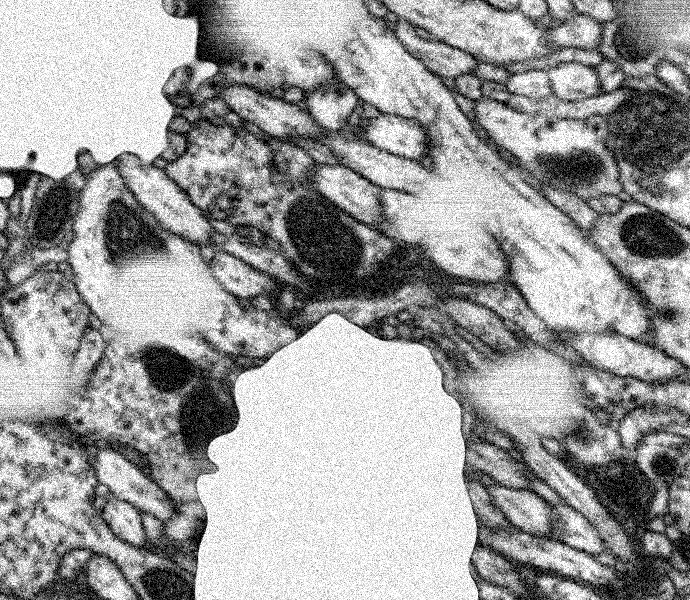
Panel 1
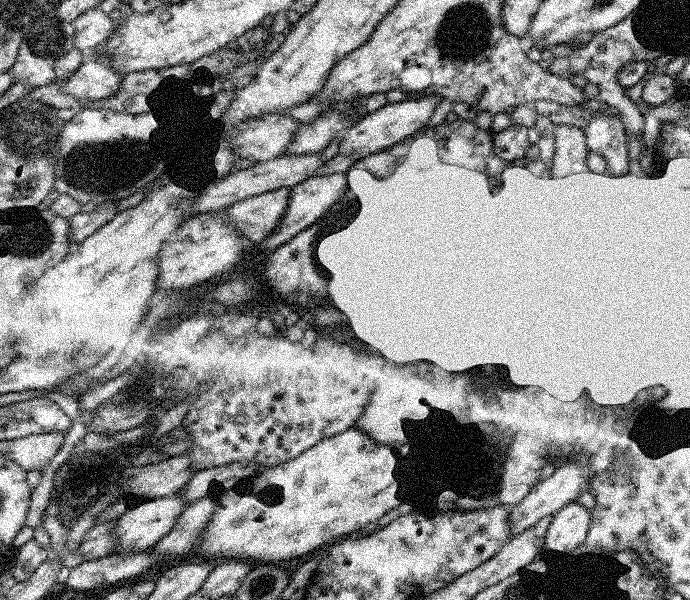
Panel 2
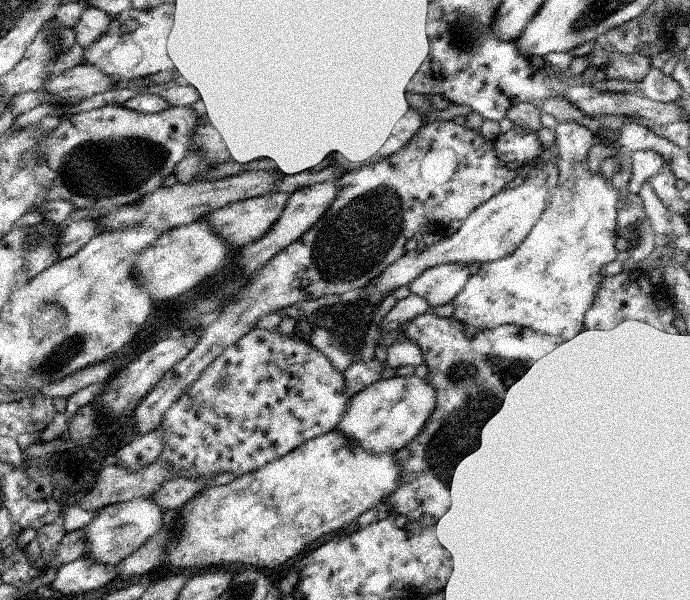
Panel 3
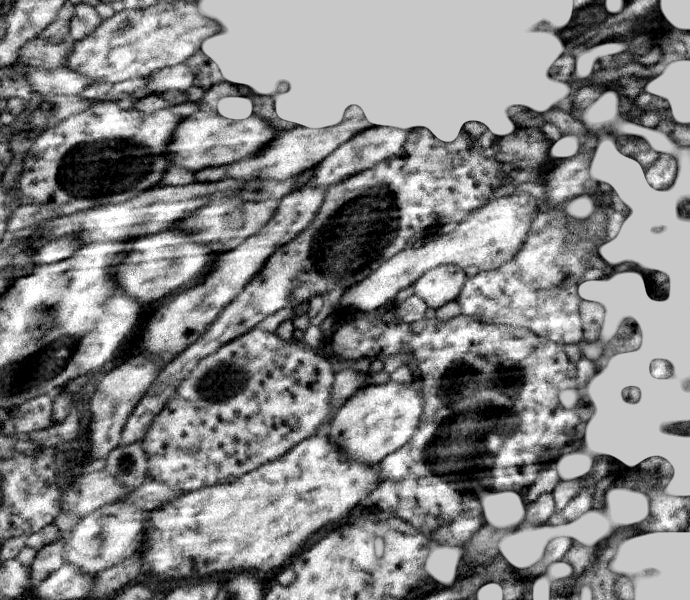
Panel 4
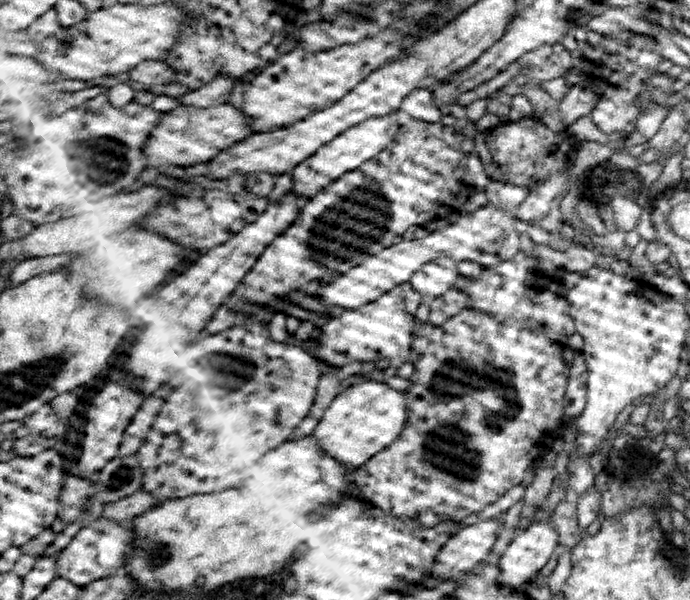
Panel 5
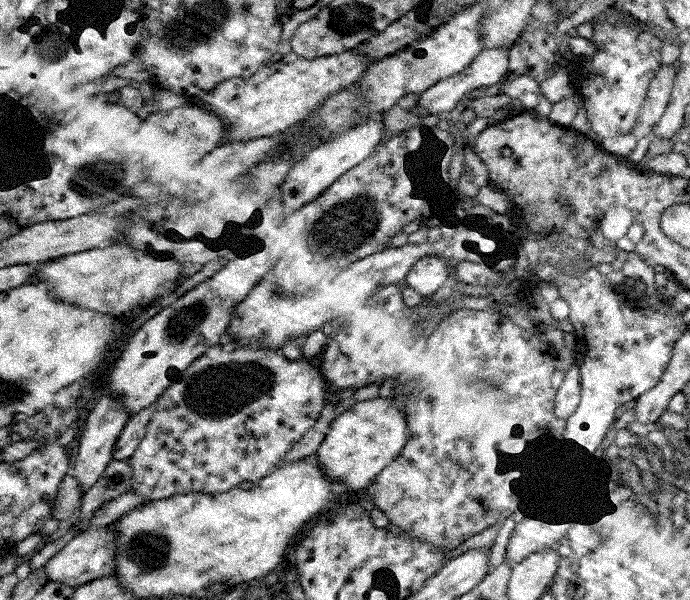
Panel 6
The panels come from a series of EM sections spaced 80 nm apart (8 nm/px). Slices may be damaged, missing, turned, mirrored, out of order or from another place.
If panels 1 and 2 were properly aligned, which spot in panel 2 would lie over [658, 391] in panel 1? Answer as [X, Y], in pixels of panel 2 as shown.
[38, 392]

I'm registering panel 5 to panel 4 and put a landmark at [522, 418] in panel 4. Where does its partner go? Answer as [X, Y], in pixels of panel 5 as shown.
[517, 411]

